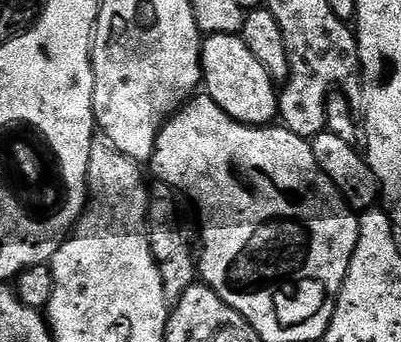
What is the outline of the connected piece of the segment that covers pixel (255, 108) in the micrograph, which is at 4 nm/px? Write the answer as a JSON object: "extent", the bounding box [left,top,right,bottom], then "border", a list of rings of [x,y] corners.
{"extent":[202,34,280,126],"border":[[[213,34],[204,41],[202,85],[205,87],[206,97],[216,102],[233,120],[244,122],[246,126],[265,126],[279,118],[280,91],[277,89],[277,83],[269,76],[269,72],[265,72],[261,60],[257,60],[257,56],[249,52],[240,35]]]}

